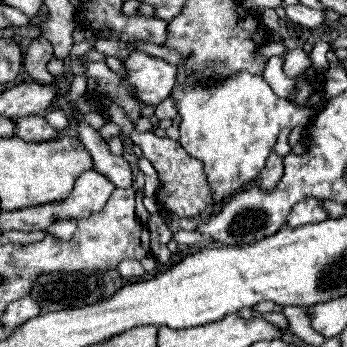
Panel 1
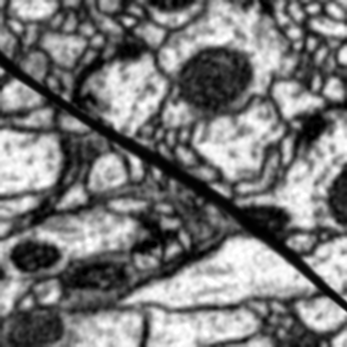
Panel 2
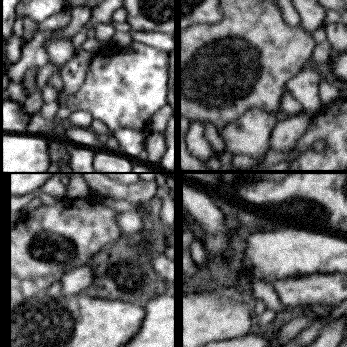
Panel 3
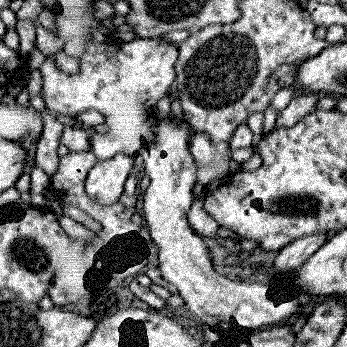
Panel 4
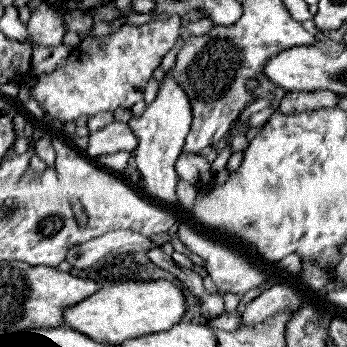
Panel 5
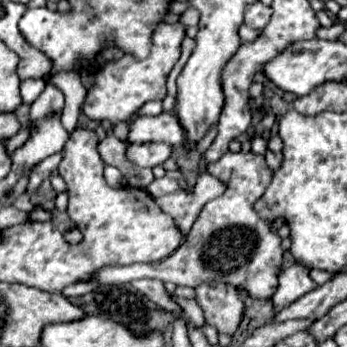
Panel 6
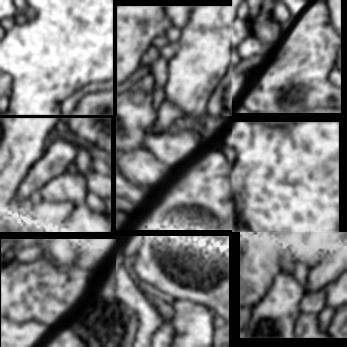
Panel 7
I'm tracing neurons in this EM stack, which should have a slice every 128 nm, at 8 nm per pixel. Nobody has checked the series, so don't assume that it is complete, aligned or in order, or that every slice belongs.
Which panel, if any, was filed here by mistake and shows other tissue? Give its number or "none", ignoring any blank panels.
none

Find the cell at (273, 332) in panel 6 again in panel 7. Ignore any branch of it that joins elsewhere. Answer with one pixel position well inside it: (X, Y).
(312, 304)

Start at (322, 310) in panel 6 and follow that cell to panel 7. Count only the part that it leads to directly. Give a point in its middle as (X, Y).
(330, 270)

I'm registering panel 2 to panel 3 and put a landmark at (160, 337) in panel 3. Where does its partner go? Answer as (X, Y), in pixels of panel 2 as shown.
(147, 339)

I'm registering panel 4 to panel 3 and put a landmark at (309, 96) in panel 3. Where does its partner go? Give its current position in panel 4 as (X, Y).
(300, 98)

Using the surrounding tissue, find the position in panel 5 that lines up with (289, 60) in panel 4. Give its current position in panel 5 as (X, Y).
(284, 56)

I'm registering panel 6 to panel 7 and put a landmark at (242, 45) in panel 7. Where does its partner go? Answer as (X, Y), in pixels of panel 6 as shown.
(267, 32)

